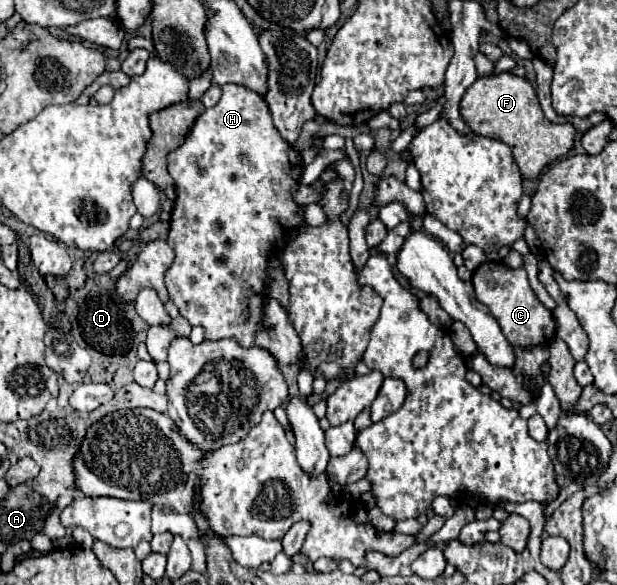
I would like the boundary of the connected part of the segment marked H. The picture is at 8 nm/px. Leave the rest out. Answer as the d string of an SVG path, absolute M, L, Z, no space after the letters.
M225 84L221 100L213 108L207 108L203 114L199 114L195 118L195 124L191 126L191 130L185 136L183 144L167 156L167 162L169 162L169 174L175 180L175 194L177 194L175 206L173 206L173 212L171 212L171 220L169 220L171 228L169 228L169 236L167 236L169 246L175 250L175 262L165 274L165 284L167 284L167 290L169 290L169 298L177 306L179 314L189 320L191 326L203 326L205 328L205 340L235 338L239 342L239 346L249 348L249 346L253 346L257 334L267 328L263 324L263 318L265 318L265 302L267 302L269 262L271 262L273 256L279 256L281 250L285 250L285 246L289 242L293 242L301 232L307 230L305 206L295 202L295 198L293 198L293 194L297 192L297 186L301 182L303 160L301 160L299 152L289 142L285 142L281 138L281 134L277 134L277 128L273 126L269 108L265 106L265 100L259 94L247 90L245 86L239 86L239 84Z

